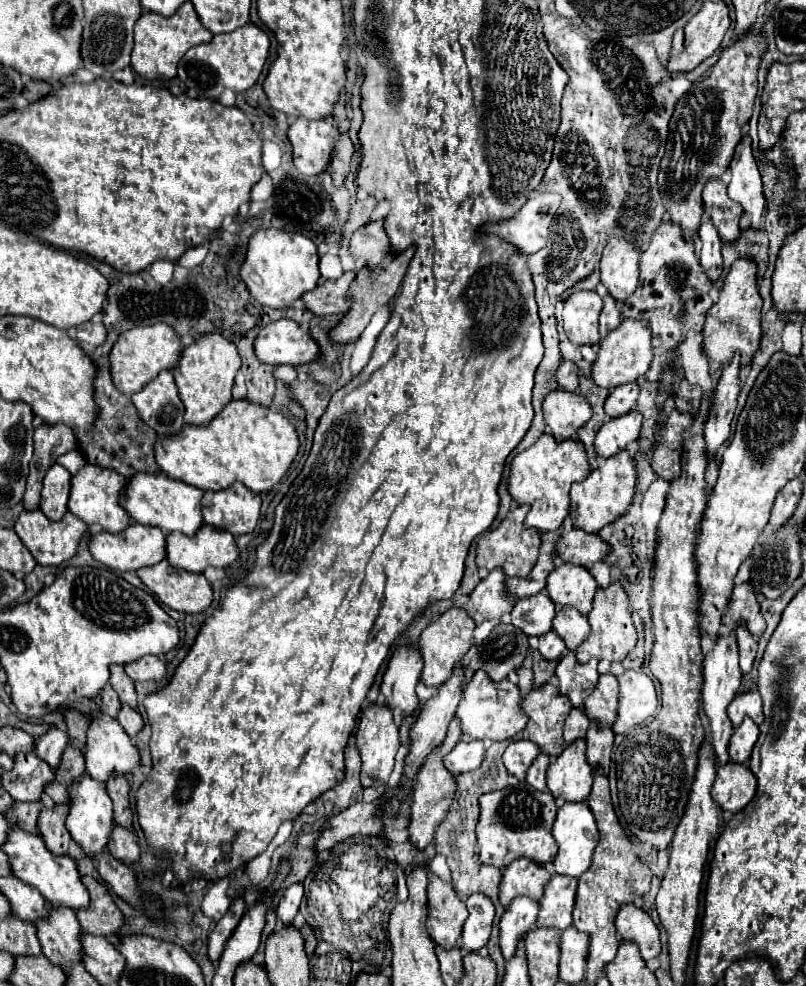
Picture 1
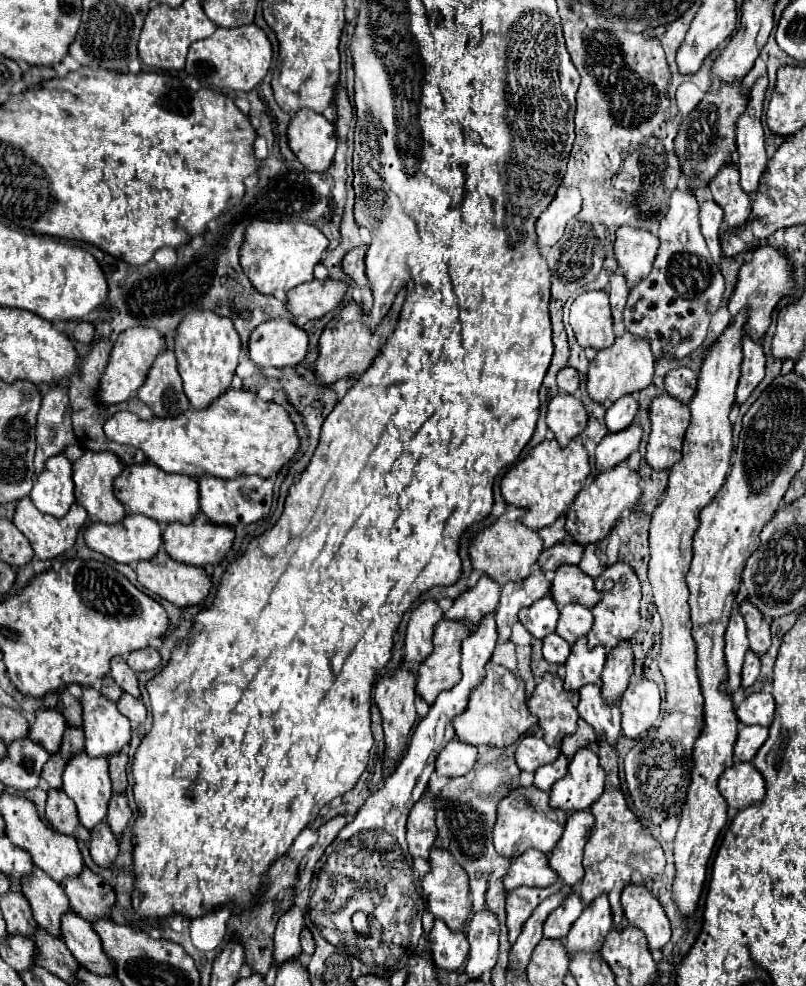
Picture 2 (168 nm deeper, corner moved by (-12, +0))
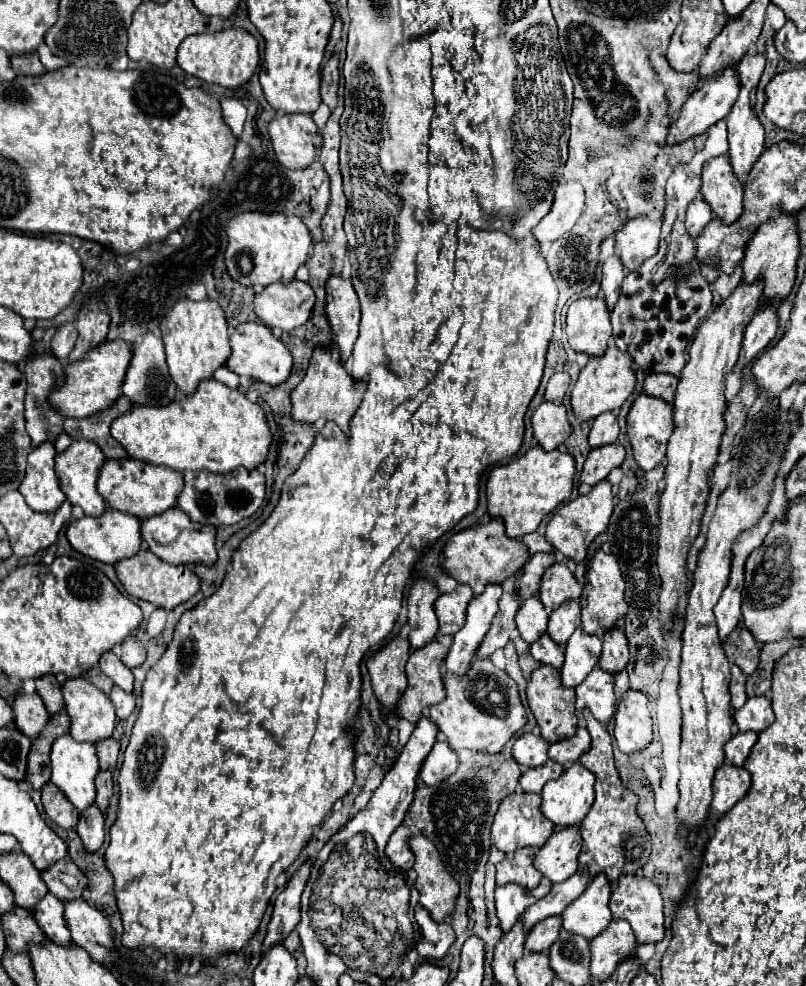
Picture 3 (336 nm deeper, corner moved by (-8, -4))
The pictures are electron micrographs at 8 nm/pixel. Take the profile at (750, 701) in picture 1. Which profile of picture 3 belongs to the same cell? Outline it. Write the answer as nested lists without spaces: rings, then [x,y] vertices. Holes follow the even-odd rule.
[[[761,695],[761,697],[747,699],[747,703],[733,713],[733,719],[735,719],[741,733],[745,733],[745,731],[755,731],[755,733],[765,731],[775,721],[775,715],[773,715],[773,709],[771,709],[771,697]]]

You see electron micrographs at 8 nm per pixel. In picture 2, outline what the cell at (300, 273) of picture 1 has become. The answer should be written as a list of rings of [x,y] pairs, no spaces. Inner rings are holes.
[[[255,221],[245,231],[241,267],[259,293],[273,295],[275,291],[289,291],[305,281],[313,281],[313,269],[317,263],[321,263],[325,249],[327,239],[313,225],[289,221]]]

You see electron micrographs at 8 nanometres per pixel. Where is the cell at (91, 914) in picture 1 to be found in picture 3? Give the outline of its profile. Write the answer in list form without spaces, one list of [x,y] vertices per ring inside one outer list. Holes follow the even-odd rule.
[[[69,857],[53,863],[49,871],[41,873],[41,879],[45,881],[47,889],[61,901],[83,897],[83,891],[87,887],[85,875],[77,869],[77,865]]]

